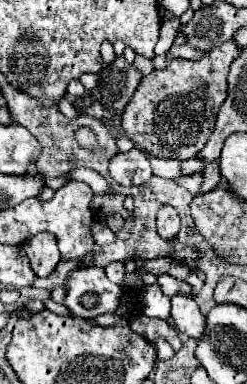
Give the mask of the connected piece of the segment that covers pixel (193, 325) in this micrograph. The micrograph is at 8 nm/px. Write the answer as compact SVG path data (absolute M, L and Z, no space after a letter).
M177 294L177 296L171 298L171 304L173 304L173 308L171 308L173 326L179 332L183 332L183 334L187 334L187 336L191 336L195 340L199 340L203 336L205 316L201 314L197 302L193 298Z

